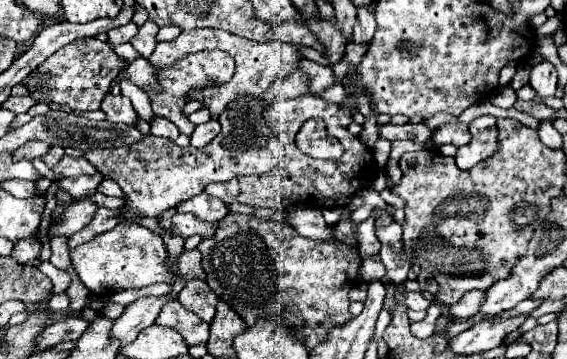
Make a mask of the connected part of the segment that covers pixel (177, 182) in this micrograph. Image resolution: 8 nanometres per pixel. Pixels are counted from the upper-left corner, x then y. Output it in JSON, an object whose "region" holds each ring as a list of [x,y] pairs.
{"region":[[[240,95],[230,101],[226,111],[218,117],[224,129],[204,149],[178,147],[170,139],[148,135],[140,141],[140,145],[92,149],[86,151],[84,157],[104,177],[114,177],[124,191],[130,191],[130,201],[126,201],[119,210],[124,221],[133,222],[137,216],[156,217],[162,211],[202,193],[208,183],[230,181],[242,175],[262,175],[274,169],[284,157],[284,143],[264,121],[264,111],[268,111],[268,105],[262,103],[262,97]]]}

